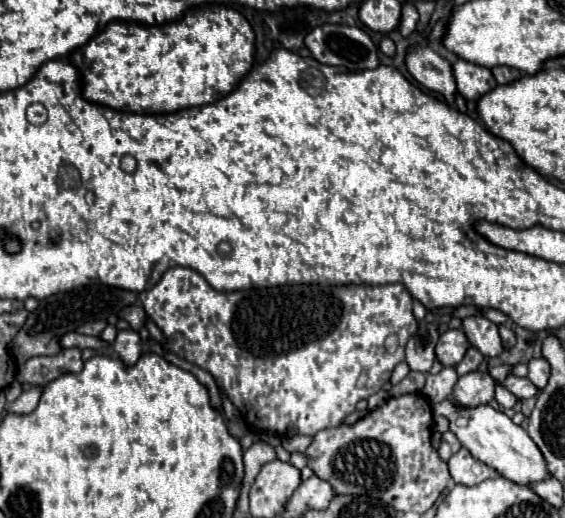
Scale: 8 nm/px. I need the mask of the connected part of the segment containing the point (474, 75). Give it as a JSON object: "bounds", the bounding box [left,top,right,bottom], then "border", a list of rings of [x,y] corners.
{"bounds":[452,59,498,101],"border":[[[456,59],[454,61],[452,75],[454,75],[454,81],[456,81],[458,93],[466,99],[472,99],[472,101],[476,101],[486,91],[490,91],[498,85],[490,69],[474,65],[466,59]]]}

